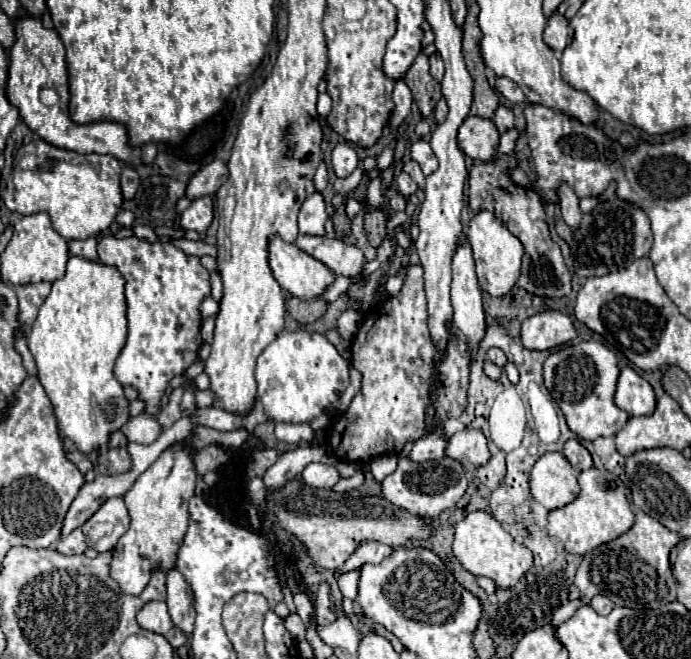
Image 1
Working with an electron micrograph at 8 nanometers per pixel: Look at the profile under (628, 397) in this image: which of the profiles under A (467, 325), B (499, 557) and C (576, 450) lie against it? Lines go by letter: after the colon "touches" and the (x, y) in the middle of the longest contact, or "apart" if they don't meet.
A: apart
B: apart
C: apart

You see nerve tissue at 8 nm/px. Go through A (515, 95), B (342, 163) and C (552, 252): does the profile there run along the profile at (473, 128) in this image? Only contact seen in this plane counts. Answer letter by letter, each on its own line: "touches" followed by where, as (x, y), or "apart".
A: apart
B: apart
C: touches (482, 161)

